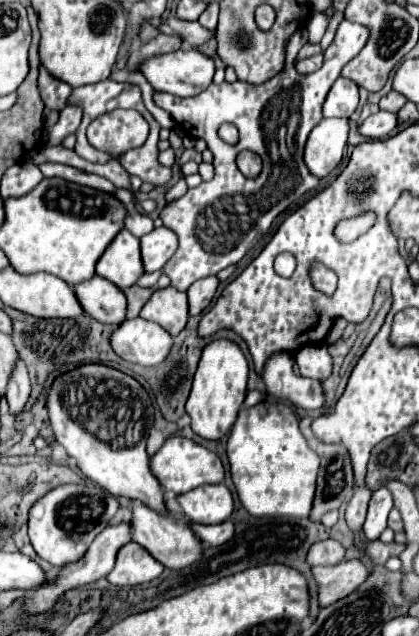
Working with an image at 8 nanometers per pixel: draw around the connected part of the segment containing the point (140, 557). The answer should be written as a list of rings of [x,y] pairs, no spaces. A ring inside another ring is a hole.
[[[129,542],[119,548],[115,568],[107,574],[107,580],[113,586],[133,586],[149,582],[161,572],[163,564],[159,564],[151,554],[147,554],[143,546]]]

